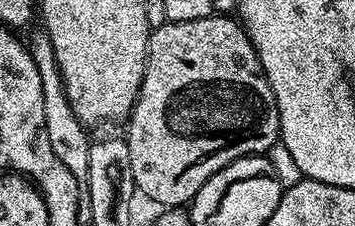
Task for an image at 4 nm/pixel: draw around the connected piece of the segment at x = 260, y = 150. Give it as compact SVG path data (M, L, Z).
M211 16L204 20L188 20L187 22L166 22L164 25L157 27L150 35L150 51L146 57L146 71L144 80L138 89L138 98L134 102L134 108L128 115L130 122L130 131L124 134L128 144L128 153L132 155L132 176L137 193L146 198L151 198L154 202L159 202L159 207L181 206L194 201L196 192L204 188L204 184L220 168L232 164L241 158L251 156L262 156L270 151L275 142L279 141L280 131L278 128L278 105L276 96L268 84L268 80L262 71L260 60L254 51L254 45L250 43L250 38L246 31L242 29L241 21L235 20L230 16Z

